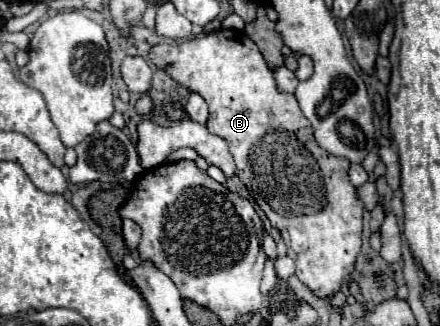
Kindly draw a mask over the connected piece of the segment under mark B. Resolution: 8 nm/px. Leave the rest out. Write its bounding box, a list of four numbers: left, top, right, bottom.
[149,29,363,299]

